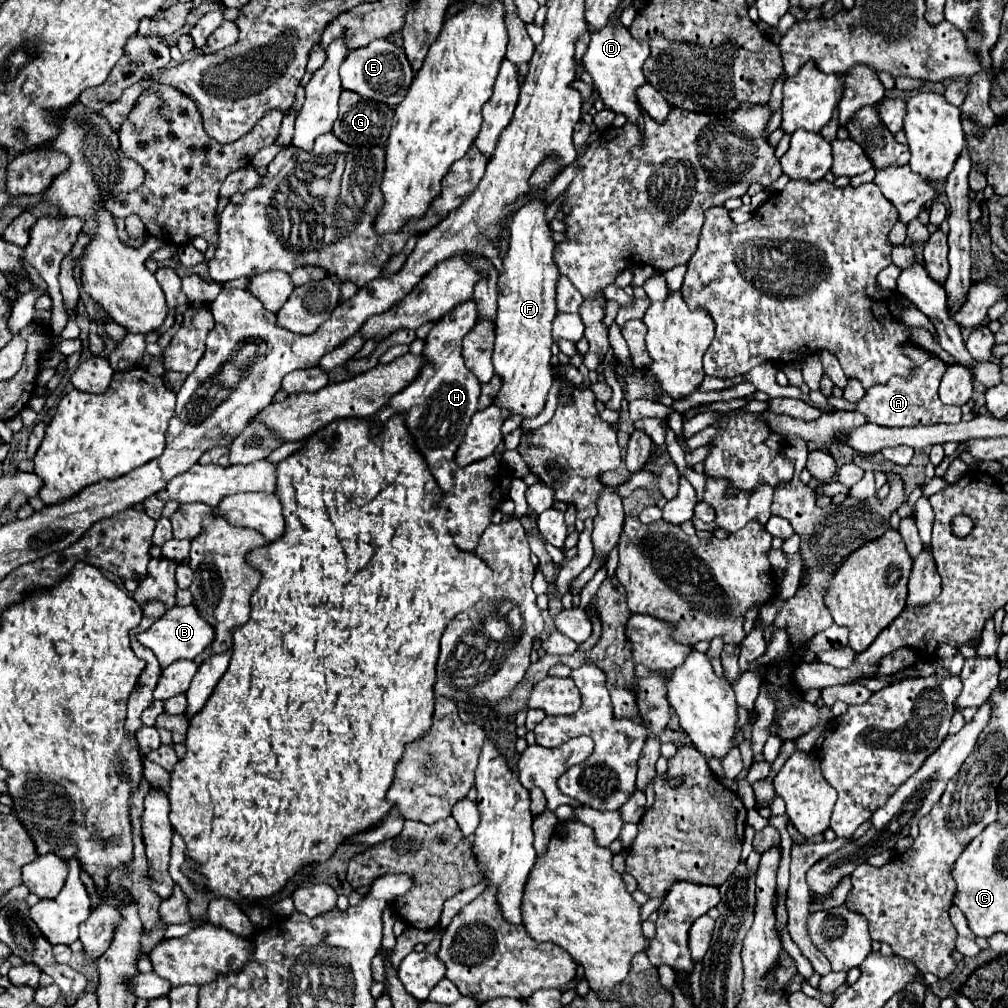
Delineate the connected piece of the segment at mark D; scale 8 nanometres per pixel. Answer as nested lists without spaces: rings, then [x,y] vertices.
[[[608,20],[604,28],[592,32],[588,50],[582,58],[582,64],[590,72],[594,86],[600,92],[600,98],[604,100],[606,108],[626,114],[626,118],[634,124],[640,124],[640,128],[644,126],[644,122],[642,122],[642,110],[636,100],[636,88],[646,80],[642,74],[642,64],[648,58],[648,54],[650,46],[646,40],[644,42],[634,40],[630,30],[620,20]]]

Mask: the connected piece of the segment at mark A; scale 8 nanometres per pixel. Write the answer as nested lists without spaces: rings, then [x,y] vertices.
[[[916,366],[910,378],[892,376],[888,384],[876,384],[868,388],[862,400],[854,402],[856,410],[862,412],[868,422],[878,426],[902,428],[902,426],[918,426],[918,424],[956,424],[962,418],[960,406],[946,406],[938,398],[938,384],[946,366]]]

